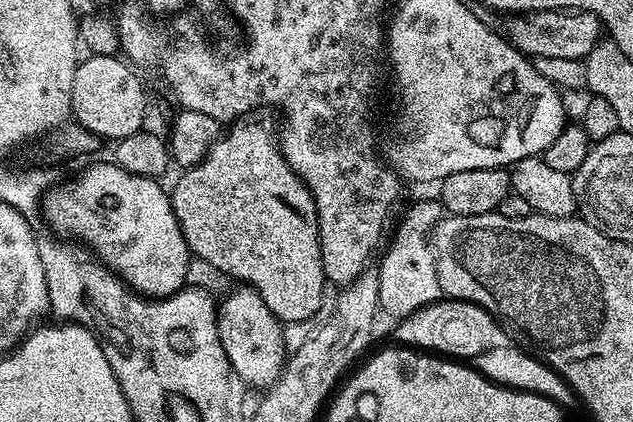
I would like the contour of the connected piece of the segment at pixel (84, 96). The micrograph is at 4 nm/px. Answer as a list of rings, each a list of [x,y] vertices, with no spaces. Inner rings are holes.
[[[88,55],[87,60],[80,59],[73,74],[71,91],[71,116],[74,123],[85,126],[87,130],[100,136],[104,141],[114,142],[129,138],[129,134],[144,131],[143,119],[147,116],[147,92],[143,89],[143,80],[138,71],[126,59],[116,56]]]

